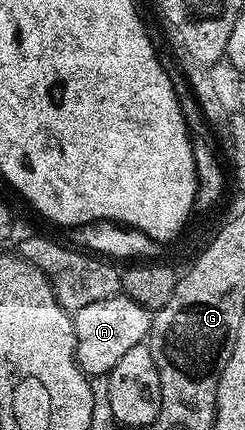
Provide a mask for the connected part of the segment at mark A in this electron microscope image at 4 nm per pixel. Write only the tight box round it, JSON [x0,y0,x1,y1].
[72,295,151,374]

